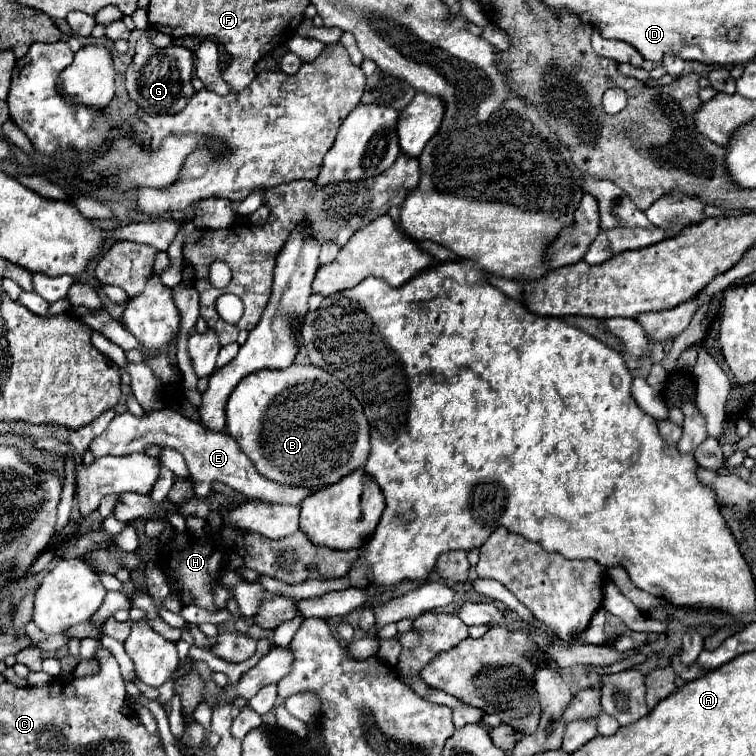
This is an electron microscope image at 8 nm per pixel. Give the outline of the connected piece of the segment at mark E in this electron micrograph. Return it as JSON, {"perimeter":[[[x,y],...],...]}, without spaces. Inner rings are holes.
{"perimeter":[[[169,408],[145,412],[141,418],[135,418],[129,412],[117,414],[111,420],[111,424],[107,426],[107,430],[89,444],[89,452],[95,458],[107,456],[107,454],[129,456],[129,454],[137,454],[137,452],[147,452],[149,446],[171,448],[171,450],[177,450],[185,458],[189,474],[195,482],[193,484],[195,494],[200,498],[209,496],[213,480],[219,480],[219,482],[231,486],[233,490],[241,492],[249,500],[263,500],[263,502],[271,502],[271,504],[299,506],[307,496],[317,492],[317,488],[285,486],[285,484],[279,484],[279,482],[273,482],[273,480],[261,476],[257,472],[257,468],[253,466],[253,462],[241,452],[241,448],[237,446],[237,442],[231,436],[207,430],[203,424],[193,422],[193,420],[185,418],[183,414],[169,410]]]}

